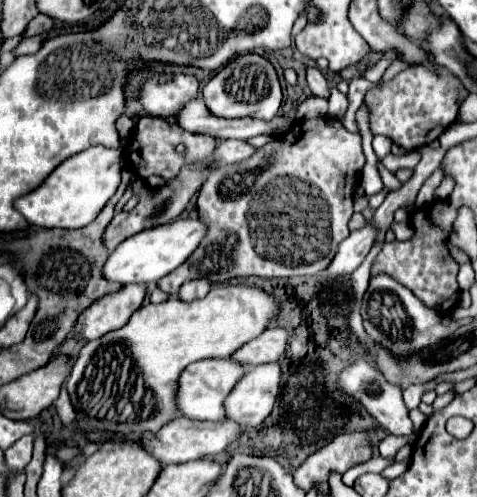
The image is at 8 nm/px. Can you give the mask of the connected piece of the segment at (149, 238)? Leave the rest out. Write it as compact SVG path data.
M178 218L172 224L164 224L158 228L144 230L140 234L134 234L128 238L128 242L122 242L106 260L102 272L104 278L110 282L118 282L122 286L138 282L158 282L162 276L176 270L200 244L200 238L204 238L204 224L190 218Z

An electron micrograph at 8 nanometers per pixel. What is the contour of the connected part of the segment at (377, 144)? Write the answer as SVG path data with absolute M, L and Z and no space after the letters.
M374 136L374 140L372 140L372 148L374 148L378 160L382 160L384 156L390 154L390 146L392 146L392 142L384 136Z

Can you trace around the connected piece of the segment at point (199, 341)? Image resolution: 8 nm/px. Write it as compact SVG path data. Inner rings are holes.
M226 284L212 286L208 296L196 302L184 304L178 298L170 298L160 304L140 306L124 328L108 332L104 338L84 344L78 358L74 360L72 372L66 380L66 388L76 410L76 420L94 430L158 430L178 416L174 394L180 370L204 358L228 358L244 342L260 336L266 330L266 324L278 314L278 310L280 304L276 304L276 300L268 292L260 288Z

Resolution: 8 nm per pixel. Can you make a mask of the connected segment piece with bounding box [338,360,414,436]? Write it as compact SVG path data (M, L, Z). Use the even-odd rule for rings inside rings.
M354 360L350 362L338 376L338 386L340 386L340 392L348 394L352 400L360 402L364 406L364 410L378 420L378 424L394 434L394 436L410 436L414 434L414 428L412 428L412 420L408 416L408 408L402 400L402 388L400 386L394 386L390 384L384 374L372 366L368 366L368 362L364 360Z

